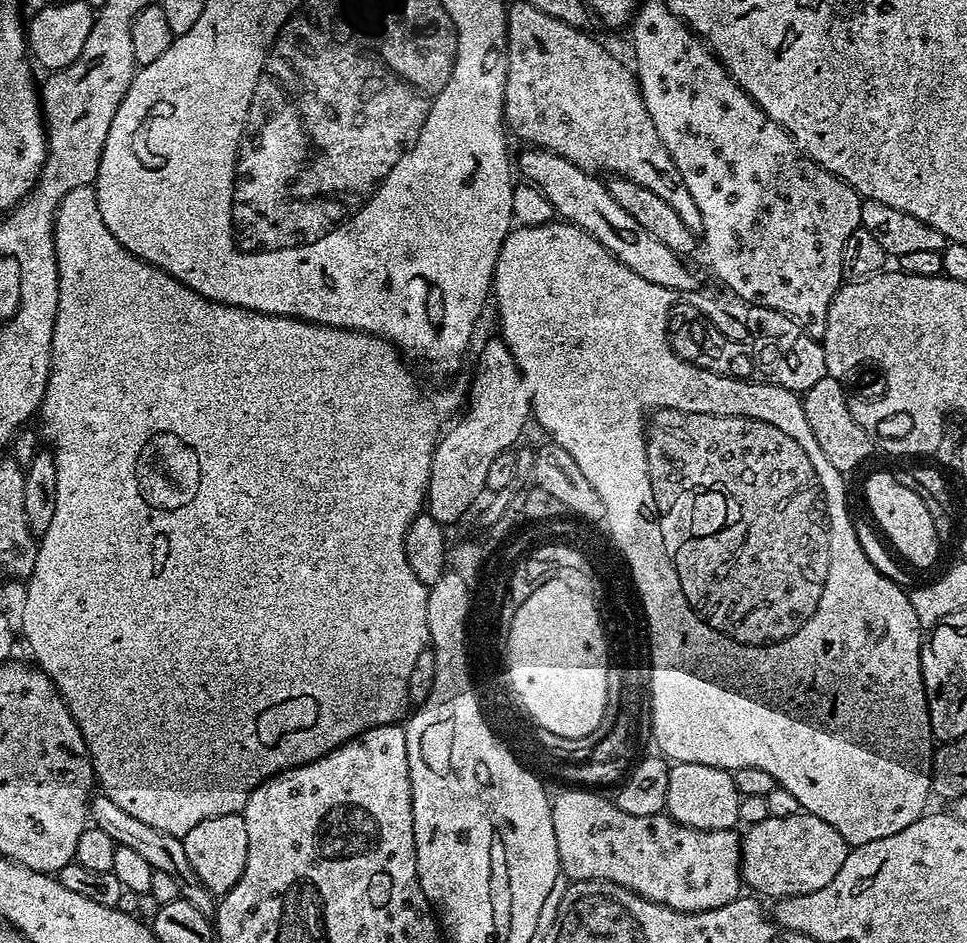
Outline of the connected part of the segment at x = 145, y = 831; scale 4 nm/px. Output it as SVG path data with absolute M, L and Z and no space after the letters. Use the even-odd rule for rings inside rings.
M103 794L93 795L89 799L88 819L95 828L110 834L110 838L121 849L129 848L138 859L145 860L150 866L149 869L162 874L170 874L170 878L174 878L174 882L178 882L181 897L190 901L194 910L198 910L206 917L213 915L214 897L212 892L206 890L206 886L200 881L198 874L194 874L194 868L190 866L190 860L186 858L184 841L181 837L171 836L162 830L154 830L154 826L146 826L146 822L141 822L138 818L126 814L126 810L122 810L122 806L116 805L109 796Z

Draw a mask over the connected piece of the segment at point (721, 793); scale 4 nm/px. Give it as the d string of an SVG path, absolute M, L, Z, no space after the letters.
M698 762L673 763L668 769L670 783L664 807L667 815L680 824L700 830L735 829L740 824L738 806L740 791L734 786L732 772L727 768L702 766Z

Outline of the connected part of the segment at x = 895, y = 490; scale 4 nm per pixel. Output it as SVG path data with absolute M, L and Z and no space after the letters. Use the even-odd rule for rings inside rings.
M891 471L869 474L864 484L864 500L877 526L906 563L916 568L928 568L939 558L942 543L935 532L934 518L930 516L926 502L909 486L898 482Z

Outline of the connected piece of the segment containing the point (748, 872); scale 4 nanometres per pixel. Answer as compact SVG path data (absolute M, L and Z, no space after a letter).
M801 810L786 818L768 816L762 822L747 825L740 841L740 875L743 883L761 897L783 898L822 890L846 862L849 844L842 834L814 814Z

